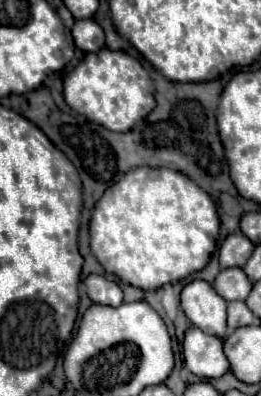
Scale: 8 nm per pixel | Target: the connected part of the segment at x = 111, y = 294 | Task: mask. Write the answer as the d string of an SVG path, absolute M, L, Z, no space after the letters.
M88 275L84 279L86 285L86 293L94 303L100 305L110 305L110 307L118 307L122 303L122 289L116 281L104 277L104 275Z

